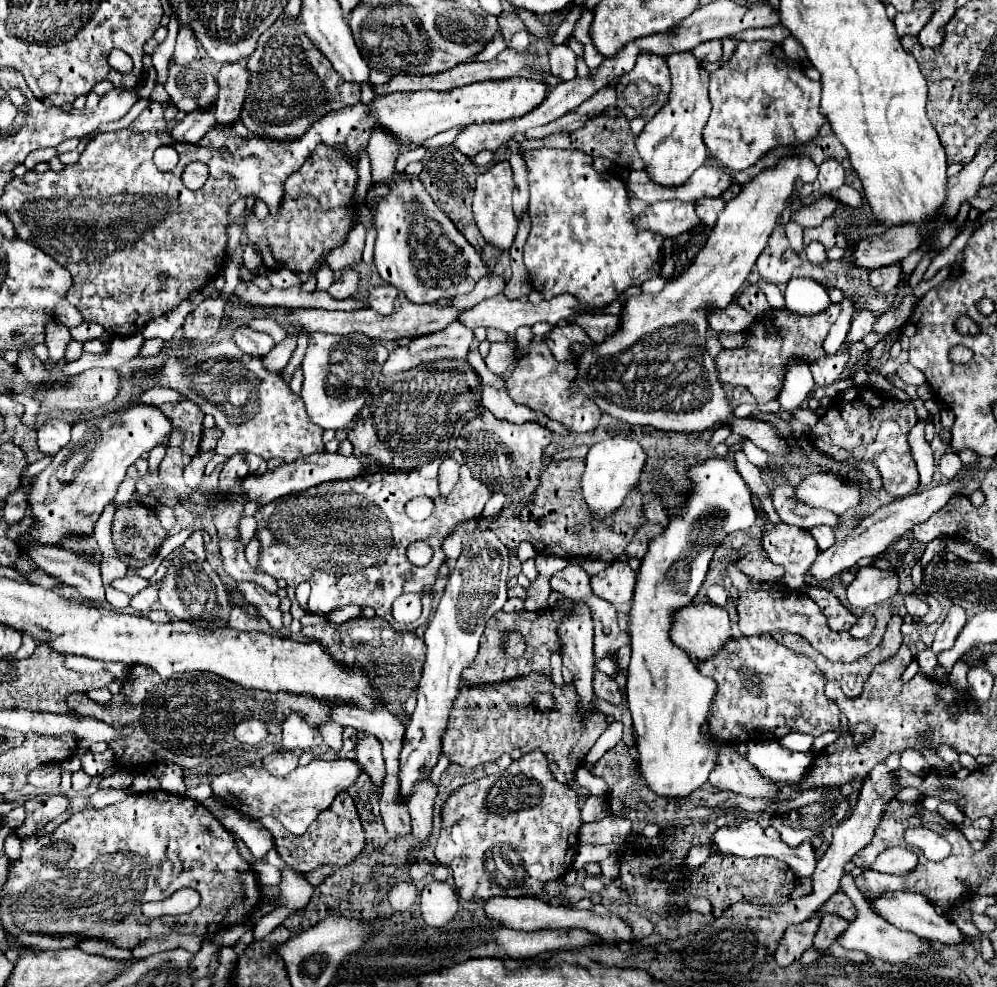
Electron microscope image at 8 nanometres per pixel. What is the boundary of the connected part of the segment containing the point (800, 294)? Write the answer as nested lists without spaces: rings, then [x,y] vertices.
[[[793,277],[785,289],[785,307],[793,313],[819,313],[831,303],[827,289],[809,277]]]

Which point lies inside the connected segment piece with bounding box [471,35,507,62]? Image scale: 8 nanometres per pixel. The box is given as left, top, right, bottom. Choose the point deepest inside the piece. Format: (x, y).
(492, 49)

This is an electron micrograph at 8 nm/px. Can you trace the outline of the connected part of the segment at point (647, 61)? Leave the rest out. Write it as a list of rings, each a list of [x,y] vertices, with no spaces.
[[[641,53],[637,57],[637,65],[633,67],[631,73],[621,77],[621,83],[641,81],[641,79],[655,85],[659,89],[659,97],[667,99],[671,83],[669,83],[669,69],[667,69],[665,57],[653,55],[653,53]]]

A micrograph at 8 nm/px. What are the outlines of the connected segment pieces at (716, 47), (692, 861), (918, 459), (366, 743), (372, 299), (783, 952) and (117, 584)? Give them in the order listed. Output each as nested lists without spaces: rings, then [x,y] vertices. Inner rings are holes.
[[[719,39],[715,41],[707,41],[703,45],[697,45],[695,49],[691,49],[691,53],[699,59],[699,61],[719,61],[723,55],[723,45]]]
[[[697,845],[689,851],[689,857],[687,857],[687,867],[699,867],[701,863],[705,863],[705,859],[713,853],[713,849],[709,847],[703,847],[703,845]]]
[[[929,415],[927,419],[919,421],[909,431],[909,437],[907,437],[907,443],[909,443],[909,449],[911,449],[911,455],[915,459],[915,465],[917,465],[917,471],[919,471],[919,477],[921,477],[921,485],[929,485],[931,479],[933,479],[933,473],[935,473],[935,459],[933,459],[933,451],[931,447],[927,445],[925,441],[924,430],[927,423],[931,423],[933,417]]]
[[[355,733],[355,735],[357,735],[357,747],[355,747],[357,761],[371,779],[371,791],[379,795],[385,779],[385,761],[381,755],[381,743],[367,733]]]
[[[379,285],[369,289],[369,307],[381,315],[391,315],[395,311],[395,299],[397,299],[397,289],[393,285]]]
[[[811,917],[799,925],[787,927],[787,931],[785,931],[783,939],[779,941],[779,947],[773,955],[777,965],[787,967],[793,961],[799,961],[801,955],[811,947],[813,937],[817,933],[817,927],[819,927],[819,917]]]
[[[125,576],[123,578],[115,579],[112,584],[114,588],[125,592],[130,597],[134,597],[148,587],[149,581],[138,576]]]

